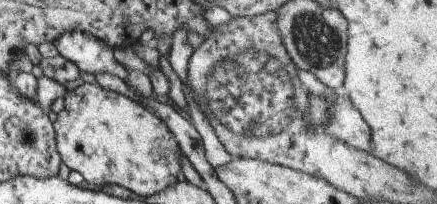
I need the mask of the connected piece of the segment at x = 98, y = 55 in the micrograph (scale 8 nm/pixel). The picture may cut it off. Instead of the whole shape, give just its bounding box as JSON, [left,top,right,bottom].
[52,31,129,82]

